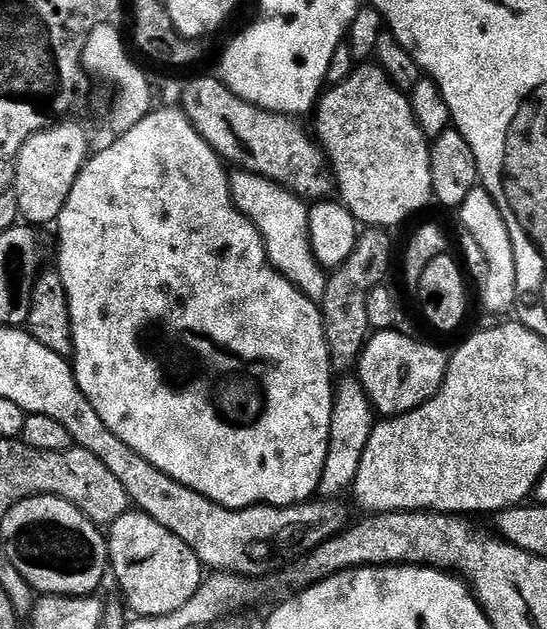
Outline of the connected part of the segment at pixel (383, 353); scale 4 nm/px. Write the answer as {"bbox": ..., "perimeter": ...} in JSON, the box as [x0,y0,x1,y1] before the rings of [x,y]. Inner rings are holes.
{"bbox":[357,330,449,417],"perimeter":[[[376,330],[363,346],[357,364],[358,381],[372,407],[383,417],[403,415],[422,403],[428,403],[443,388],[443,378],[447,372],[449,355],[446,350],[443,352],[431,343],[410,339],[397,330]]]}

